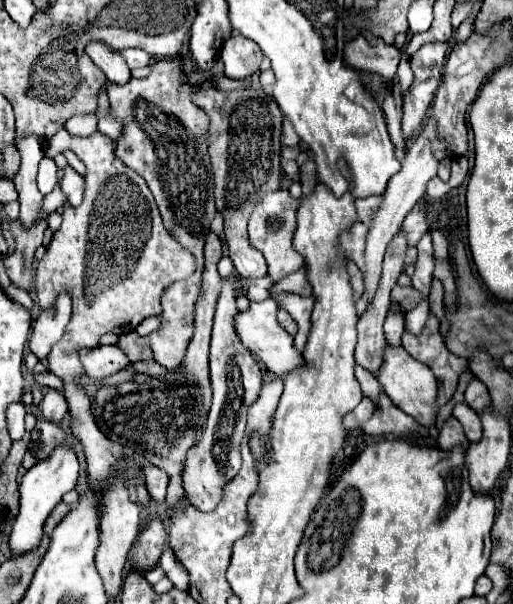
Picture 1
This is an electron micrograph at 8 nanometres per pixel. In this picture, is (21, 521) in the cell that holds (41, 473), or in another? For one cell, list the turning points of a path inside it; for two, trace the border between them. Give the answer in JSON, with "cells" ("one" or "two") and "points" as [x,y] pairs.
{"cells":"one","points":[[35,495]]}

